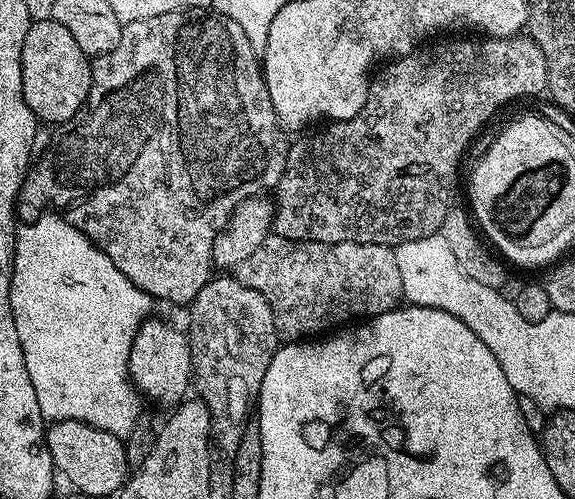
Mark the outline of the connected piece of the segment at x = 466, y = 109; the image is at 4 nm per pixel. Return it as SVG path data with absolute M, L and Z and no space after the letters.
M486 36L486 37L483 37L483 38L482 38L482 39L481 39L481 40L482 40L482 41L483 41L483 42L478 42L478 43L474 43L474 42L438 42L438 41L442 41L442 40L434 40L434 41L431 41L431 42L430 42L430 43L429 43L429 44L426 44L426 45L423 45L423 46L422 46L422 47L421 47L421 48L419 48L419 49L416 49L416 50L414 50L414 51L412 51L412 52L411 52L411 54L406 54L406 55L404 55L404 57L403 57L403 58L395 58L395 59L393 59L393 60L391 60L391 61L389 61L389 62L387 62L387 63L385 63L385 65L383 65L383 66L382 66L382 67L381 67L381 69L379 69L379 70L378 70L378 71L377 71L377 73L375 73L375 74L374 74L374 75L373 75L373 77L371 77L371 79L370 79L370 87L369 87L369 88L368 88L368 96L367 96L367 97L366 97L366 99L365 99L365 100L364 100L364 108L360 108L360 112L356 112L356 116L352 116L352 117L351 117L351 118L349 118L349 119L348 119L348 120L344 120L344 121L343 121L343 122L330 122L330 123L329 123L329 124L326 124L326 125L323 125L323 126L322 126L322 127L321 127L321 128L318 128L318 129L322 129L322 128L323 128L323 130L318 130L318 131L316 131L316 132L315 132L315 134L306 134L306 135L304 135L304 136L303 136L303 138L302 138L302 139L300 139L300 140L299 140L299 142L294 142L294 141L291 141L291 142L290 142L290 143L289 143L289 146L288 146L288 149L287 149L287 151L286 151L286 167L285 167L285 168L284 168L284 172L283 172L283 173L282 173L282 178L281 178L281 179L280 179L280 181L279 181L279 182L278 182L278 185L277 185L277 187L276 187L276 189L275 189L275 190L274 190L274 191L273 191L273 194L272 194L272 201L273 201L273 203L274 203L274 225L273 225L273 227L272 227L272 230L273 230L273 233L274 233L274 234L275 234L275 235L277 235L277 237L280 237L280 238L287 238L287 239L288 239L288 240L292 240L292 241L293 241L293 242L327 242L327 243L328 243L328 244L336 244L336 243L337 243L337 242L359 242L359 243L360 243L360 244L380 244L380 245L381 245L381 246L389 246L389 247L391 247L391 248L393 248L393 247L396 247L396 246L399 246L399 245L400 245L400 244L404 244L404 243L405 243L405 242L407 242L407 241L408 241L408 240L420 240L420 239L421 239L421 238L423 238L423 237L424 237L424 236L432 236L432 235L433 235L433 234L437 234L437 233L439 233L439 231L441 231L441 228L442 228L442 221L443 221L443 220L444 220L444 216L445 216L445 215L446 215L446 214L447 214L447 212L448 212L448 211L450 211L450 210L451 210L451 209L452 209L452 202L450 202L450 197L452 197L452 196L453 196L453 194L454 194L454 181L456 181L456 180L457 180L457 178L458 178L458 165L460 165L460 164L461 164L461 162L462 162L462 153L464 153L464 152L465 152L465 150L466 150L466 149L468 149L468 148L469 148L469 146L470 146L470 141L472 141L472 140L473 140L473 138L474 138L474 137L476 137L476 136L477 136L477 134L478 134L478 129L480 129L480 128L481 128L481 126L482 126L482 125L484 125L484 124L485 124L485 122L486 122L486 121L488 121L488 120L489 120L489 118L490 118L490 117L492 117L492 116L493 116L493 114L494 114L494 113L496 113L496 112L497 112L497 110L498 110L498 109L500 109L500 108L501 108L501 106L506 106L506 105L508 105L508 104L509 104L509 102L514 102L514 101L516 101L516 100L517 100L517 98L526 98L526 97L528 97L528 96L529 96L529 94L538 94L538 93L540 93L540 92L541 92L541 90L542 90L542 93L543 93L543 91L545 91L545 90L546 90L546 89L547 89L547 85L546 85L546 81L547 81L547 80L548 80L548 64L547 64L547 63L546 63L546 57L545 57L545 56L544 56L544 52L540 52L540 48L539 48L539 47L538 47L538 46L537 46L537 44L535 44L535 42L534 42L534 40L533 40L533 38L531 38L531 37L529 37L529 36L515 36L515 37L512 37L512 38L492 38L492 37L489 37L489 36Z

